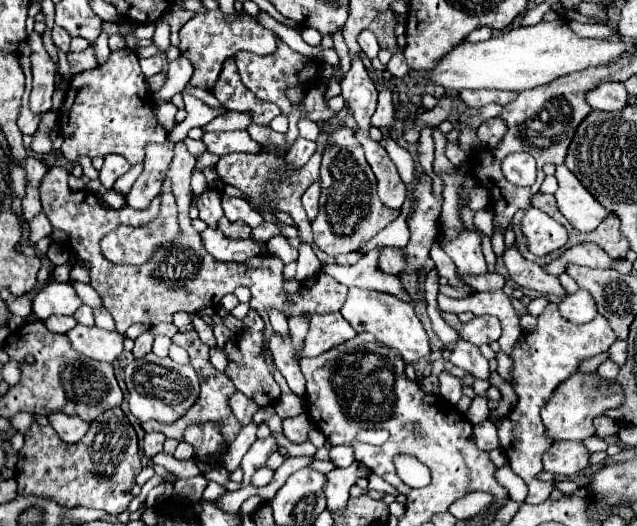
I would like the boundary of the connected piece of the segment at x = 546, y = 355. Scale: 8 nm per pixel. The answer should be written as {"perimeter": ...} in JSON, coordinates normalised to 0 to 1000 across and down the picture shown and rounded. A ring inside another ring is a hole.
{"perimeter":[[[862,578],[856,586],[856,593],[846,601],[843,627],[824,631],[815,643],[815,650],[805,658],[799,677],[805,684],[802,734],[808,738],[808,745],[815,753],[812,802],[805,795],[808,787],[783,798],[780,802],[780,825],[783,825],[783,844],[786,844],[786,852],[796,867],[799,886],[830,924],[830,939],[824,947],[827,958],[856,954],[862,947],[865,932],[868,932],[868,916],[849,916],[843,909],[843,901],[852,897],[849,867],[868,844],[868,837],[856,829],[856,810],[852,810],[849,791],[846,791],[849,772],[862,760],[868,741],[887,719],[893,719],[893,711],[900,711],[909,700],[909,692],[918,681],[928,681],[940,669],[956,665],[962,646],[965,646],[965,635],[962,635],[962,627],[956,627],[956,608],[953,605],[937,601],[934,608],[928,608],[922,616],[900,616],[900,612],[887,612],[887,605],[881,605],[881,593],[878,593],[874,578]]]}

